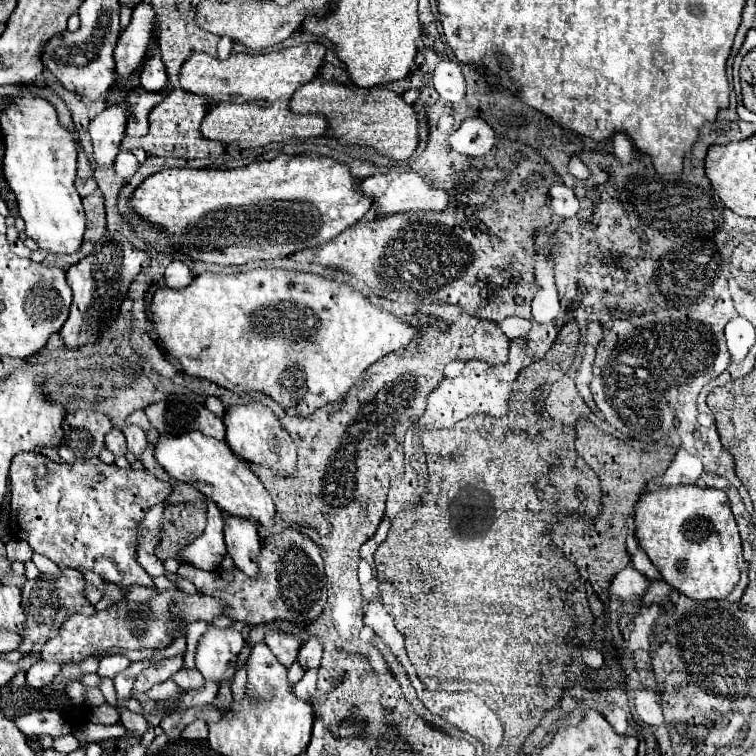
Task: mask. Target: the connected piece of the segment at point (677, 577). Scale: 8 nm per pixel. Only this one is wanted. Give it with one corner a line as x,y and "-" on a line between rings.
674,485
648,491
638,501
634,523
640,547
670,587
698,601
738,601
742,597
748,587
748,563
724,491
698,485

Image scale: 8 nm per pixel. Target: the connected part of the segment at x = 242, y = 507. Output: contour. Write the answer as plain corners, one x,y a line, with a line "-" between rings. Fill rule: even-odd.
198,431
186,433
182,437
160,437
156,443
156,459
170,473
172,479
180,479
194,485
206,499
212,499
222,511
258,521
262,525
272,525
272,497
264,489
262,481
250,471
248,463
234,455
226,441
206,437

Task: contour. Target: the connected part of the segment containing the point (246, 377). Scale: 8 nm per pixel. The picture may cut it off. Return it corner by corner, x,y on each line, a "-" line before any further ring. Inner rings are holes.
258,267
236,275
200,273
184,289
160,287
152,299
152,313
160,343
182,363
184,373
210,379
234,393
262,391
282,407
294,405
300,415
308,415
328,401
342,399
366,367
380,357
406,347
416,335
412,325
374,305
370,297
356,287
318,273
282,267

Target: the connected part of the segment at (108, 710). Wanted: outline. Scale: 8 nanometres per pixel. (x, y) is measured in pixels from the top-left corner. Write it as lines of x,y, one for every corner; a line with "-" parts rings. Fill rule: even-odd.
104,703
96,709
92,709
90,721
96,724
113,725
120,721
120,715
115,707

